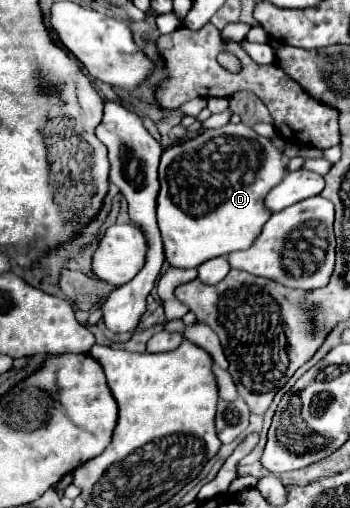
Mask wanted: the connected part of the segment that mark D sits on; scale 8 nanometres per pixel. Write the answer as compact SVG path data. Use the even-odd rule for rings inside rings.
M229 123L221 129L205 129L197 137L165 149L159 165L161 191L157 197L157 223L165 245L165 259L171 267L191 269L213 257L249 249L265 221L273 215L265 209L265 193L277 187L285 175L287 163L283 161L283 151L243 123Z

